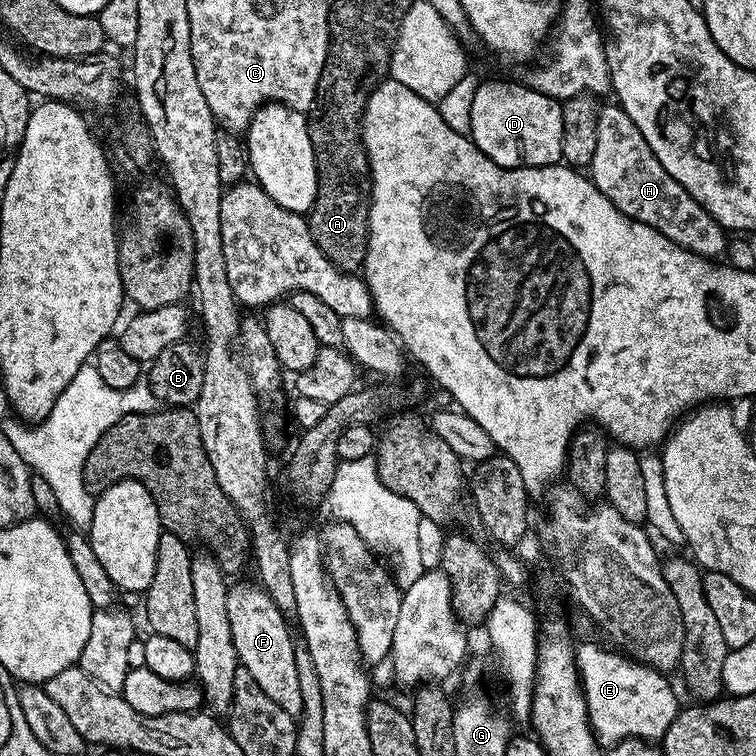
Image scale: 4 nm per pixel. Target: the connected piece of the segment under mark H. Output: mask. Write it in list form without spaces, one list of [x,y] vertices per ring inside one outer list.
[[[612,103],[606,105],[605,108],[603,105],[597,111],[596,118],[598,120],[598,146],[594,149],[590,179],[596,185],[597,190],[606,194],[606,198],[610,198],[612,205],[629,220],[637,220],[658,230],[658,234],[670,238],[670,242],[699,256],[723,257],[720,255],[723,254],[724,247],[728,244],[727,238],[729,239],[725,229],[720,227],[720,223],[681,184],[674,182],[674,178],[670,178],[670,174],[666,174],[666,166],[662,166],[662,162],[658,162],[658,158],[654,158],[654,150],[650,150],[650,142],[646,142],[646,138],[642,138],[642,130],[638,130],[638,126],[634,126],[630,114],[626,114],[615,103]]]

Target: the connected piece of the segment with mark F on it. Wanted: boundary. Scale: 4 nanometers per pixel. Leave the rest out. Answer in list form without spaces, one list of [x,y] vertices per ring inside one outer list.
[[[259,583],[235,584],[228,590],[226,614],[230,614],[230,630],[234,634],[234,650],[240,663],[254,677],[254,682],[262,686],[262,694],[272,699],[286,714],[299,717],[304,708],[302,685],[298,683],[298,662],[296,661],[297,641],[292,641],[285,613],[274,606],[274,598],[266,594]]]

